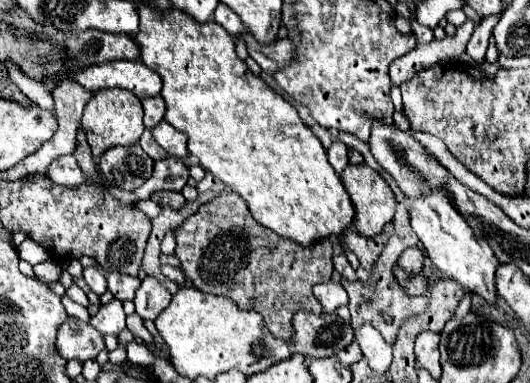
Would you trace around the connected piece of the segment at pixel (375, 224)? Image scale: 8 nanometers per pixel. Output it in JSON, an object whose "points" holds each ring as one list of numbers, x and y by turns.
{"points":[[365,163,361,165,347,165,341,173,341,181,347,189,347,193,351,195,351,201,355,205,355,223,353,227,365,235,365,237,373,237,379,235,383,231,383,227,393,219,395,215,395,195,391,191,391,187,385,183,385,179,371,167,367,167]]}

